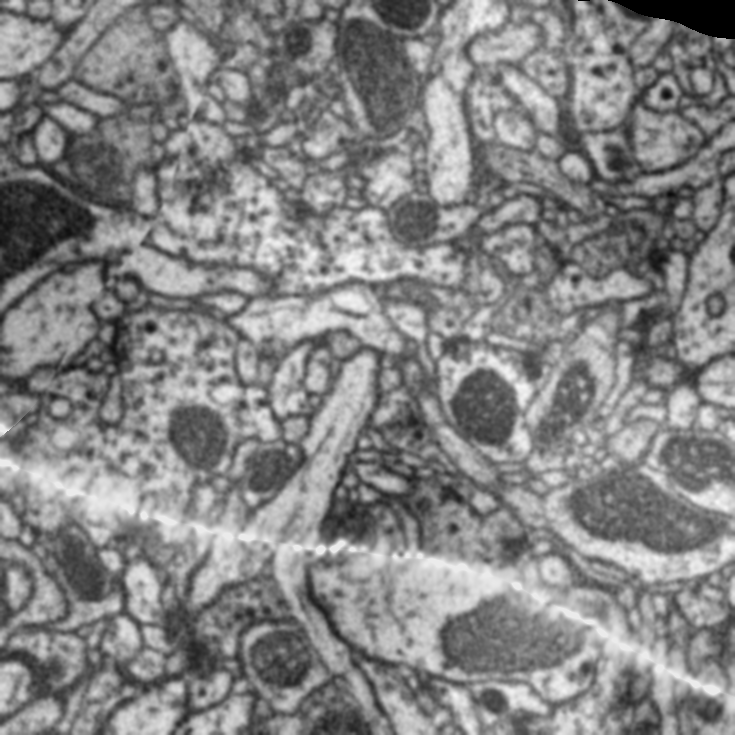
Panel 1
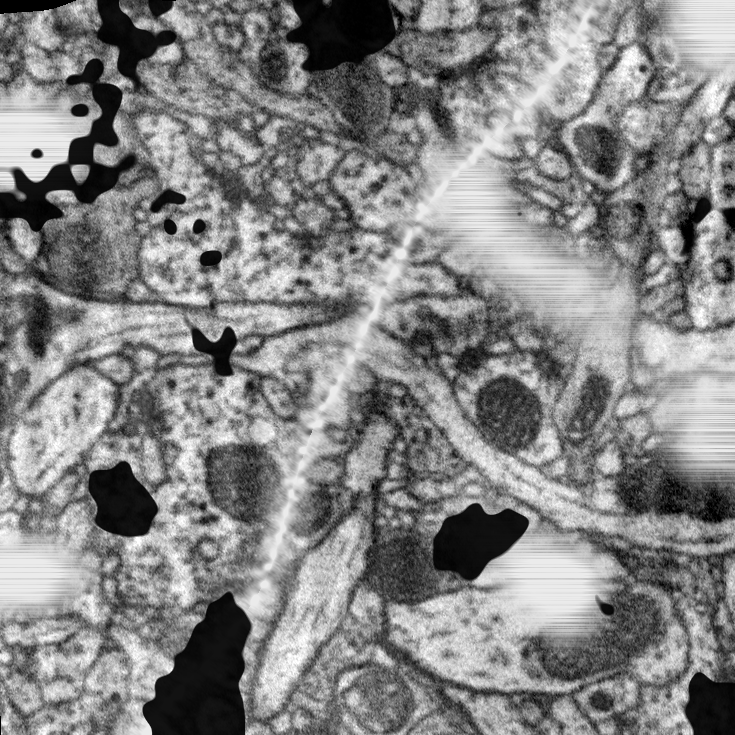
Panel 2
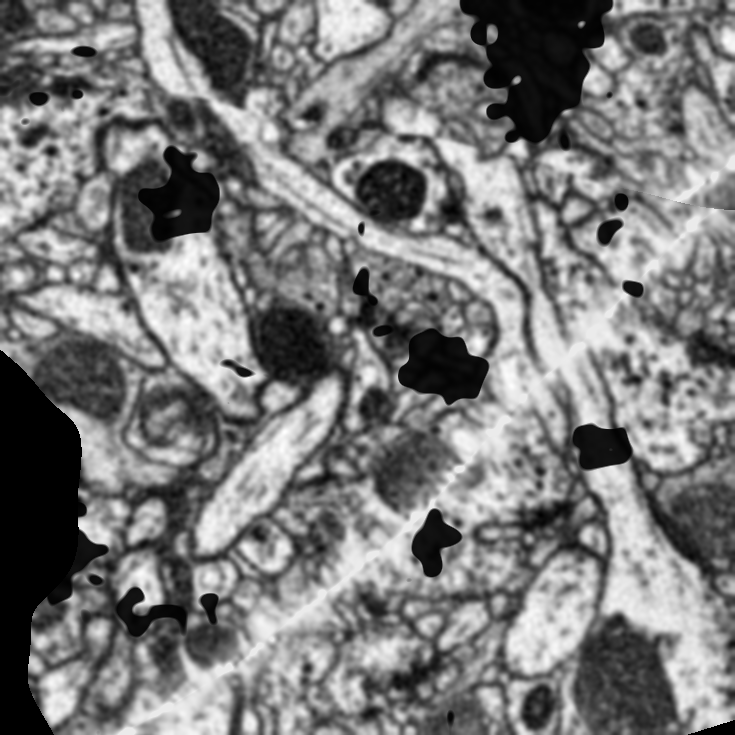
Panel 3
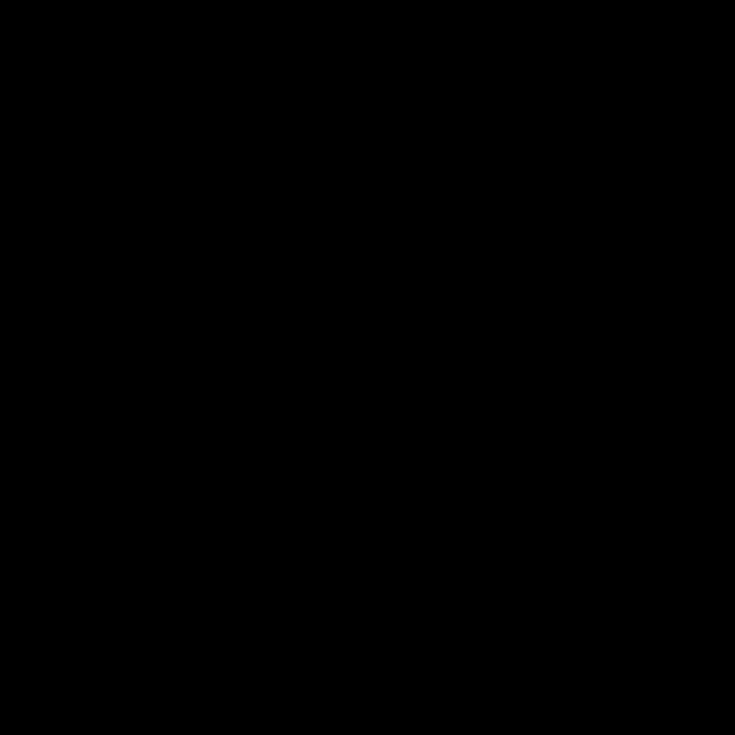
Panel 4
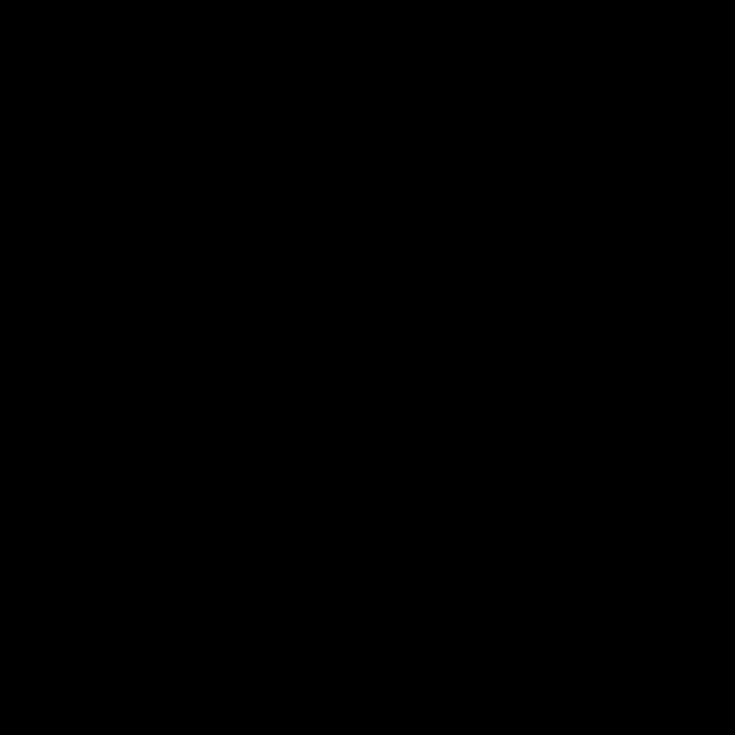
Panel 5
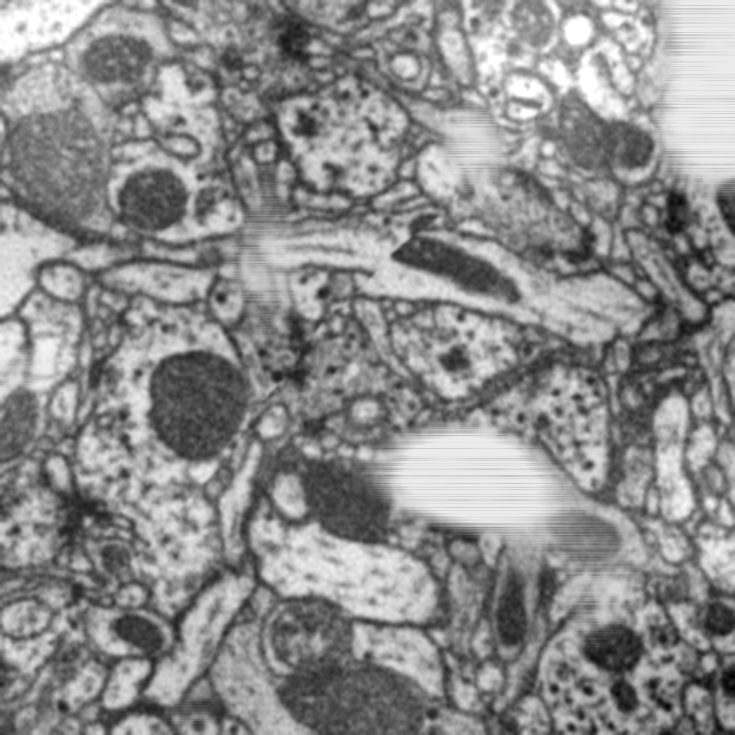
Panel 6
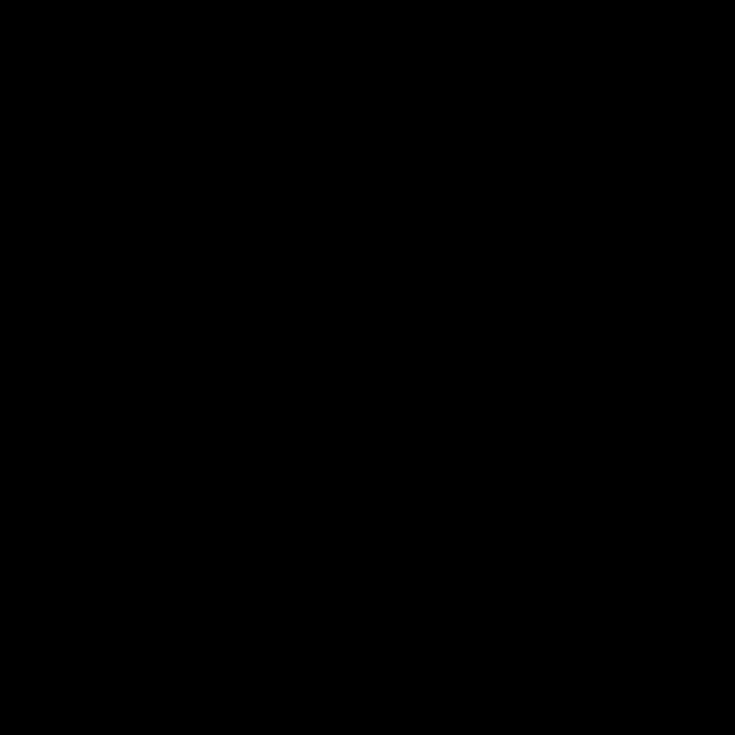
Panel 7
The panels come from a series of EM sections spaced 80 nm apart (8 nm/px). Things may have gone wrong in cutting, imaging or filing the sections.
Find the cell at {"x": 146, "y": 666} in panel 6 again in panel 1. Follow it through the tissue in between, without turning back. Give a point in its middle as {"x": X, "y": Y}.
{"x": 121, "y": 640}

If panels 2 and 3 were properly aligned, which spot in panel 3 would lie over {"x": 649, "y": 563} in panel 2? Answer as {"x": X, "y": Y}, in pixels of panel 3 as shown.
{"x": 196, "y": 116}

